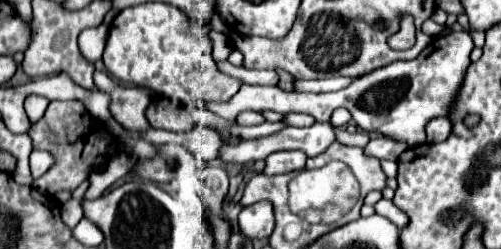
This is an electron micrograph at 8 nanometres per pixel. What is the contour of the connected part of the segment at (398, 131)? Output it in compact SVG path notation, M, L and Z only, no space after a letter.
M451 31L449 35L435 37L429 43L429 47L421 53L421 57L417 57L415 61L395 61L391 65L385 65L381 69L353 79L351 85L335 93L287 93L279 87L243 85L241 91L237 91L237 95L231 97L227 103L197 101L195 105L229 121L235 121L235 117L241 111L263 109L271 109L277 113L309 113L315 119L329 121L333 109L345 107L363 131L389 135L415 147L425 143L425 125L429 119L447 117L449 105L453 103L453 95L457 95L457 87L461 87L461 75L465 75L471 63L469 55L473 47L473 39L467 31Z

